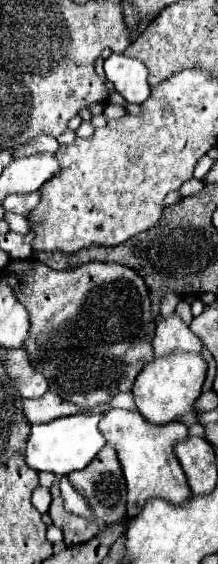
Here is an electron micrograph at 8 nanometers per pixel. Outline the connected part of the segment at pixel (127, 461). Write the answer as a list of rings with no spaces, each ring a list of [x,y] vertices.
[[[113,408],[101,418],[99,430],[107,438],[107,442],[115,446],[125,480],[127,480],[127,518],[137,516],[149,498],[163,498],[171,504],[187,502],[187,498],[191,496],[191,490],[173,454],[173,446],[189,436],[185,424],[181,422],[151,424],[139,412]]]

